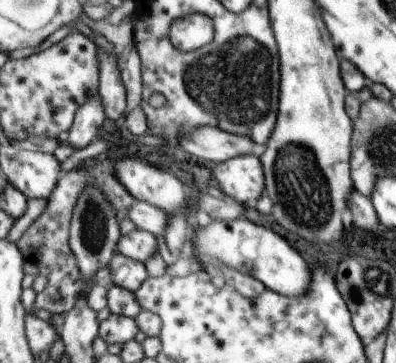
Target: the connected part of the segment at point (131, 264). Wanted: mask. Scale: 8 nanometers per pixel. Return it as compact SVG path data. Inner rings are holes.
M116 253L108 261L109 276L106 284L114 284L133 292L147 278L142 262L134 261L120 253Z

